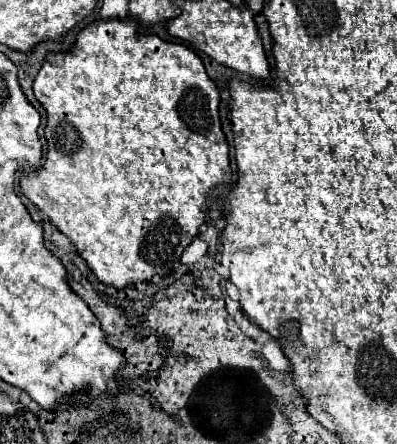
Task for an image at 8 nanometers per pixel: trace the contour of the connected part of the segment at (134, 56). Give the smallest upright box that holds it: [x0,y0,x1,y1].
[22,19,230,289]

